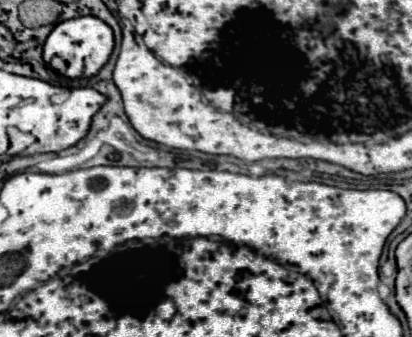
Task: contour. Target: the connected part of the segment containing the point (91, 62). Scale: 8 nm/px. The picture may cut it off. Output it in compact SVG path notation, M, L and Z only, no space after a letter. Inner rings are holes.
M82 16L58 22L44 44L44 62L50 66L52 58L60 58L64 62L66 78L92 78L100 72L100 68L108 62L114 48L112 28L96 16Z

